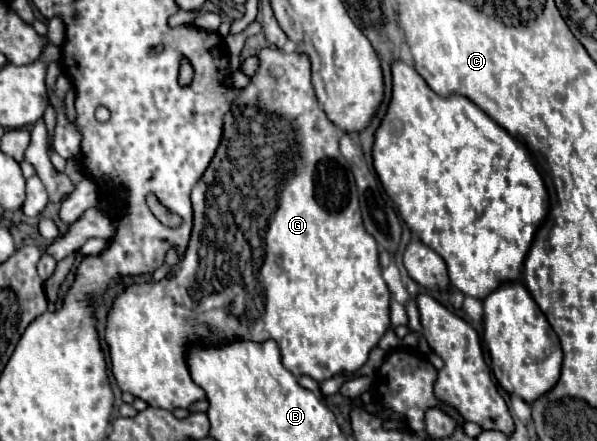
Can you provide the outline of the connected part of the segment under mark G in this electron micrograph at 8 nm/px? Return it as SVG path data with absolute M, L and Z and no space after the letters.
M263 48L259 52L259 68L255 76L251 78L251 84L243 88L241 96L233 102L231 110L225 114L225 126L223 126L223 140L219 144L219 150L215 158L211 160L209 168L205 170L203 178L197 182L197 186L191 192L193 202L193 232L189 240L189 248L183 256L183 262L179 264L179 270L175 278L163 278L161 282L145 282L145 284L133 284L125 288L123 294L119 294L113 302L113 310L109 312L105 340L109 344L111 354L111 372L123 392L131 392L133 396L145 400L153 408L163 410L177 410L177 408L189 408L197 400L205 400L205 392L191 380L189 366L185 362L185 356L189 352L189 346L195 342L201 342L205 346L225 346L237 340L249 340L249 342L265 342L275 340L281 350L281 362L283 366L295 374L295 376L311 376L317 382L325 382L337 374L349 372L355 374L359 368L367 362L367 356L371 348L377 346L381 336L389 328L389 288L381 278L379 268L379 252L377 242L371 238L371 234L365 232L363 220L359 214L359 200L357 200L357 186L351 174L351 168L347 160L339 152L339 138L343 132L335 128L325 112L319 108L313 84L311 84L311 60L307 54L287 54L279 48Z

